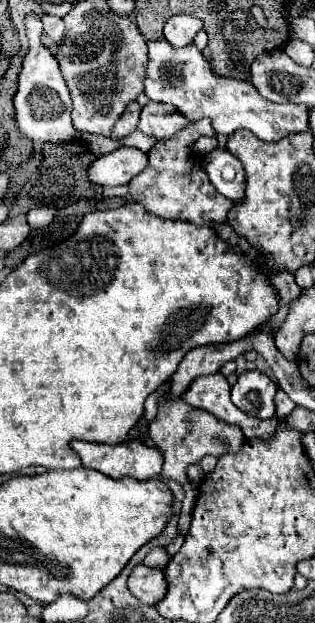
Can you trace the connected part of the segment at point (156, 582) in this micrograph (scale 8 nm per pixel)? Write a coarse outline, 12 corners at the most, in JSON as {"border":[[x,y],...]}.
{"border":[[140,564],[128,588],[140,602],[154,606],[168,588],[164,570]]}

